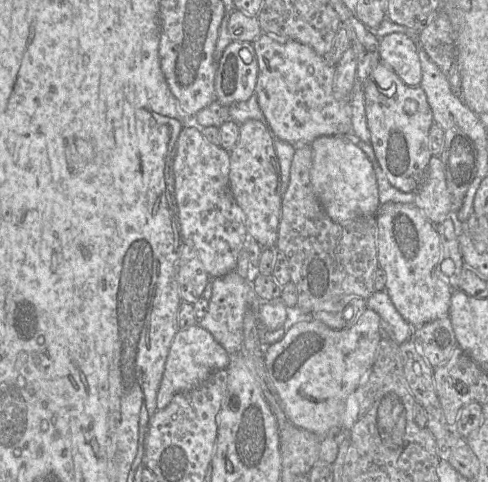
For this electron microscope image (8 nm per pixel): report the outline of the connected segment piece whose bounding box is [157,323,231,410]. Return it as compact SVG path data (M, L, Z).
M198 323L179 329L171 343L157 392L157 410L164 409L175 395L199 387L213 372L227 369L230 362L227 351Z

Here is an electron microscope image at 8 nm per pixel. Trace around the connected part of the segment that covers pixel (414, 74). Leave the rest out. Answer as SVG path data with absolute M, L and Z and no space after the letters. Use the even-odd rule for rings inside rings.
M391 33L380 39L380 58L408 86L419 86L422 67L417 43L403 33Z

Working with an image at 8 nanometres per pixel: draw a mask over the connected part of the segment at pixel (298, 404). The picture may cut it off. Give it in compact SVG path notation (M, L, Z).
M367 307L347 329L335 330L313 318L302 319L281 340L265 346L265 365L290 422L320 437L337 434L345 401L372 368L381 338L381 318Z

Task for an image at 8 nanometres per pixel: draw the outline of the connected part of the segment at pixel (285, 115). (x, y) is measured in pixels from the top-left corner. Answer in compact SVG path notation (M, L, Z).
M262 33L253 41L258 60L258 76L255 87L258 104L265 121L276 139L297 146L308 146L318 137L354 134L352 130L352 106L350 100L338 100L333 91L335 66L329 65L310 46L298 41L279 42Z

